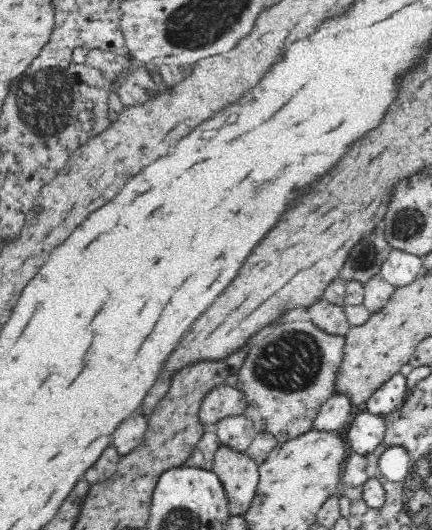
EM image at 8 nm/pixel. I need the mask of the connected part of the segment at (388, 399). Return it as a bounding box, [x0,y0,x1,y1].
[366,373,407,415]

